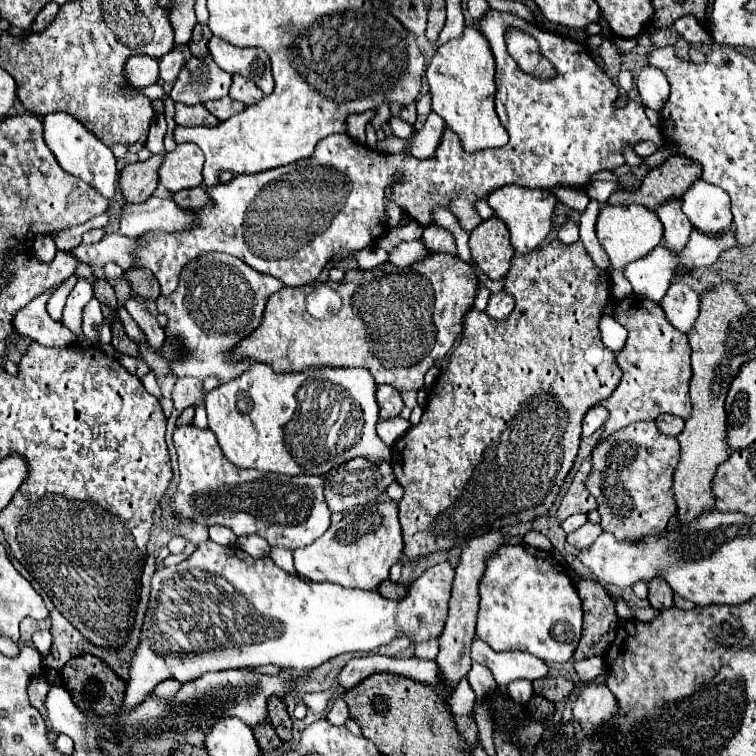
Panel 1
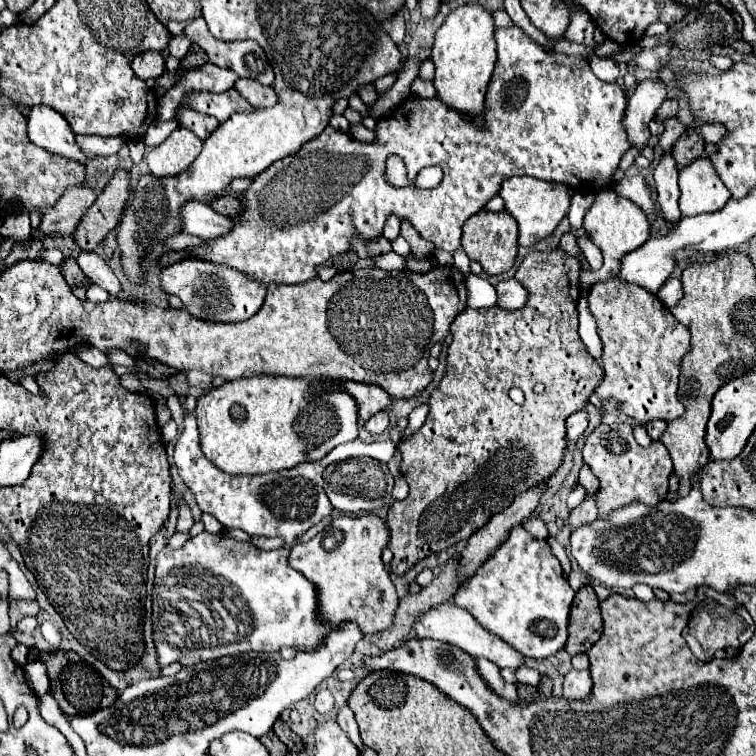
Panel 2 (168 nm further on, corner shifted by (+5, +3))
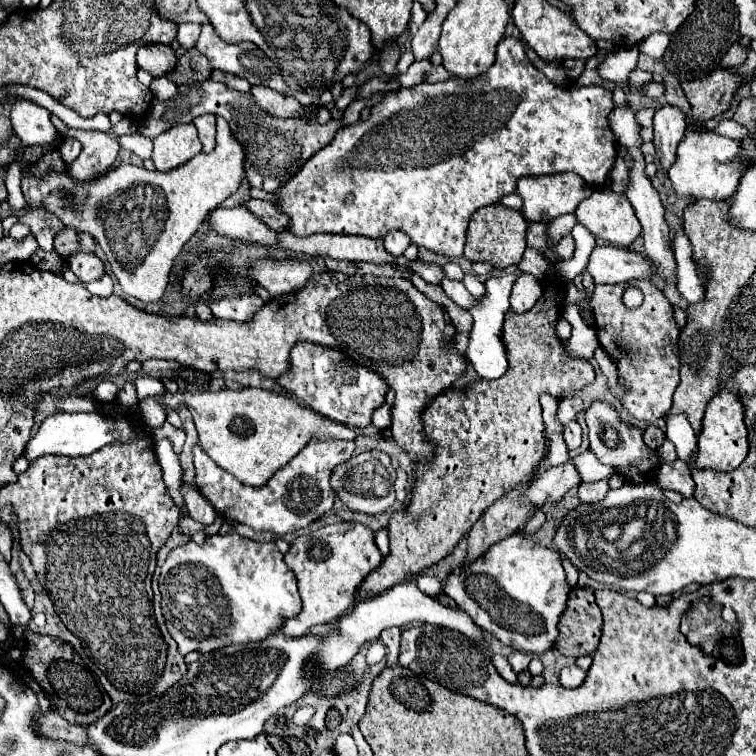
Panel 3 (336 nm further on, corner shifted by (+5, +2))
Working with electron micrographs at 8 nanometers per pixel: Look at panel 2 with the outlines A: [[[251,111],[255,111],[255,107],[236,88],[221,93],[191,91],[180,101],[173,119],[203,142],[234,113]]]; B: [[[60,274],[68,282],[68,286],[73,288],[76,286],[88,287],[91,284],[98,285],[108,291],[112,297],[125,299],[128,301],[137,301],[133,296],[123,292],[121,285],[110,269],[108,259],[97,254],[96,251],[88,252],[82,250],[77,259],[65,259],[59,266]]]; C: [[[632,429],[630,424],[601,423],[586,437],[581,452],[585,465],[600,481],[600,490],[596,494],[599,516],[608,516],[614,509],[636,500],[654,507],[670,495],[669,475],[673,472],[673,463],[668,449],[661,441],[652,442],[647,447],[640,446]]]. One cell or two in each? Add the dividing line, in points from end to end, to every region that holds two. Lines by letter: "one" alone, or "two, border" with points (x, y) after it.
A: two, border (178, 120), (181, 109), (189, 106), (203, 114), (210, 114), (221, 123)
B: two, border (74, 260), (77, 262), (81, 272), (91, 283)
C: one

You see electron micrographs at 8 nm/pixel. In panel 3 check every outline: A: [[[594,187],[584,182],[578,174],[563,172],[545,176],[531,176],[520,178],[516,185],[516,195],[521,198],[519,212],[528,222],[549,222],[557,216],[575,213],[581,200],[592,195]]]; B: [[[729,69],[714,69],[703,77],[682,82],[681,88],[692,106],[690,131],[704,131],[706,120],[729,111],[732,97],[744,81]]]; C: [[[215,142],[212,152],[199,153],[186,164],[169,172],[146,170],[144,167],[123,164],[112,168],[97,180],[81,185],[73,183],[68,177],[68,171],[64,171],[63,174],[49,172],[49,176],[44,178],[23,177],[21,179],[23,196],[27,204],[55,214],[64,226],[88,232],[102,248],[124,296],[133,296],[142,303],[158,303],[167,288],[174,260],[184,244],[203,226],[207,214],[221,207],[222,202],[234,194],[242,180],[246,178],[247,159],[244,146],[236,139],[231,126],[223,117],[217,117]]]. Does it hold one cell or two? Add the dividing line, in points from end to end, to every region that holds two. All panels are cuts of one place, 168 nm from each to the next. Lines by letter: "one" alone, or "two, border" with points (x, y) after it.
A: one
B: one
C: one

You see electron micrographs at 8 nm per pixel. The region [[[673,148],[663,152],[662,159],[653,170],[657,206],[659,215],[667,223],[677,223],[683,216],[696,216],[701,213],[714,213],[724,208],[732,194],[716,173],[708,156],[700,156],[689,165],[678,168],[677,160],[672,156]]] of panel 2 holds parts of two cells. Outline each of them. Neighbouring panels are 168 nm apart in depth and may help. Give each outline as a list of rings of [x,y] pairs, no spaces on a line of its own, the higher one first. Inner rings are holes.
[[[673,148],[664,151],[658,166],[653,170],[657,194],[655,202],[659,208],[659,215],[667,223],[677,223],[683,217],[678,206],[680,197],[679,185],[677,185],[679,168],[672,152]]]
[[[700,156],[689,165],[679,168],[677,185],[680,191],[678,206],[682,216],[720,211],[732,198],[708,156]]]

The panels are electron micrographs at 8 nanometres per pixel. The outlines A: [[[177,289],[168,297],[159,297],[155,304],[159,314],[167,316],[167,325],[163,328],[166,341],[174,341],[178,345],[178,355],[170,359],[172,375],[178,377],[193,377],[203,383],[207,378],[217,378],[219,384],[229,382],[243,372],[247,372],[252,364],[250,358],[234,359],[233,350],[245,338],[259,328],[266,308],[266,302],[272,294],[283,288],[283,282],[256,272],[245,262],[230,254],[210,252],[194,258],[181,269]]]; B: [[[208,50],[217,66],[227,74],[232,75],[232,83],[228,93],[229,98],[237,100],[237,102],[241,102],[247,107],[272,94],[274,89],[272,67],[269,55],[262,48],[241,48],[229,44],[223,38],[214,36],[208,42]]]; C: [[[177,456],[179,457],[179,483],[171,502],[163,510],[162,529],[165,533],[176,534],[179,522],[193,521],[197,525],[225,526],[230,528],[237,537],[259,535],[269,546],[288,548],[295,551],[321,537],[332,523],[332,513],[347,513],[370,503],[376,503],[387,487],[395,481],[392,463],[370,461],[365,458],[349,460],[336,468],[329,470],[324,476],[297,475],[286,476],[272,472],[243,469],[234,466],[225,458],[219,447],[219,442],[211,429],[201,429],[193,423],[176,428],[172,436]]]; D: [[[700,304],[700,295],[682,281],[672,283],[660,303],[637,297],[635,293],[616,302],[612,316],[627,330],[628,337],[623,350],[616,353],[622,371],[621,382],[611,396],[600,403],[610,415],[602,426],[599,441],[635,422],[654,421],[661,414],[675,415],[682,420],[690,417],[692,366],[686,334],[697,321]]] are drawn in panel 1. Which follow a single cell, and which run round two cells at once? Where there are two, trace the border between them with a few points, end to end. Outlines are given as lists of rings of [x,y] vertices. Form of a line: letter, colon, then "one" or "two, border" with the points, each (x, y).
A: one
B: two, border (232, 75), (239, 74), (248, 77), (261, 90), (264, 96)
C: two, border (324, 476), (322, 494), (325, 504), (331, 513)
D: two, border (660, 303), (666, 320), (685, 335)

